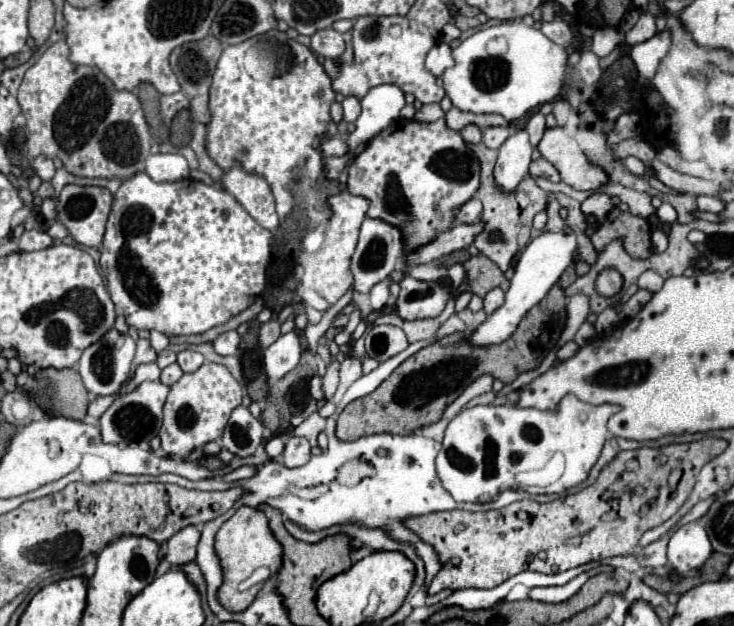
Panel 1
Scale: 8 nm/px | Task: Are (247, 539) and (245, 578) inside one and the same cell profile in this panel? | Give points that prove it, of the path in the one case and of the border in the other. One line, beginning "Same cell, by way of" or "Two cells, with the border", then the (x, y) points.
Same cell, by way of (250, 559)

